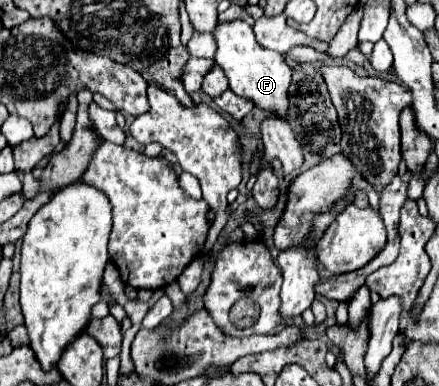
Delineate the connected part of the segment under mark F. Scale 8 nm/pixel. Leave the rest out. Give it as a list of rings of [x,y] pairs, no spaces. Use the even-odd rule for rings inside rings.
[[[231,21],[221,23],[213,31],[217,41],[217,53],[215,63],[221,65],[229,79],[229,89],[251,101],[255,107],[279,117],[287,119],[289,113],[289,83],[291,83],[291,67],[287,65],[285,57],[281,53],[273,53],[269,49],[263,49],[253,35],[251,25],[245,21]]]

